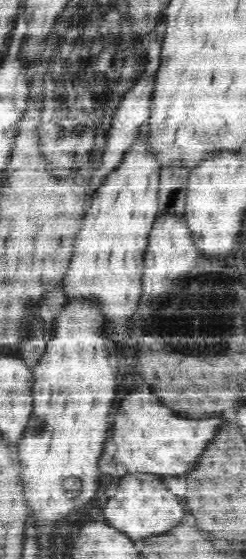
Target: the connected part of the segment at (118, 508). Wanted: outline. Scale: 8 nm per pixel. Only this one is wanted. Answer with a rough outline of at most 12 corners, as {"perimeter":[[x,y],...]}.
{"perimeter":[[133,473],[103,513],[133,541],[171,531],[187,511],[161,477]]}

